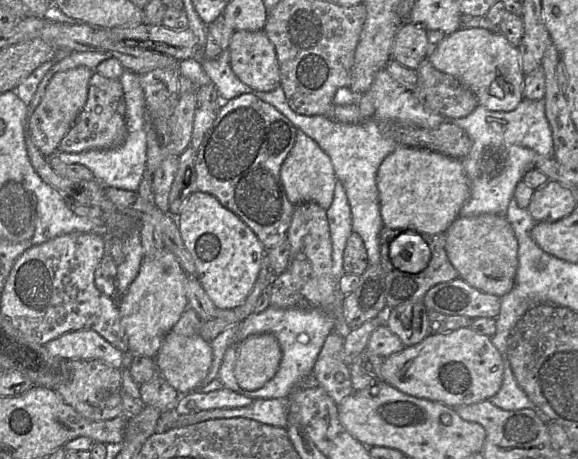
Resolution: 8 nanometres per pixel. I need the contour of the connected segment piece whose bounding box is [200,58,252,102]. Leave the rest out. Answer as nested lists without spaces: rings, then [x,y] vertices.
[[[216,59],[201,60],[201,65],[212,83],[215,85],[221,102],[228,102],[252,89],[241,82],[234,74],[229,63]]]

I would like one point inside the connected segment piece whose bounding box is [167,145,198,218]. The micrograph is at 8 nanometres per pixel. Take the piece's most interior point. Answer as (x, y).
(184, 184)

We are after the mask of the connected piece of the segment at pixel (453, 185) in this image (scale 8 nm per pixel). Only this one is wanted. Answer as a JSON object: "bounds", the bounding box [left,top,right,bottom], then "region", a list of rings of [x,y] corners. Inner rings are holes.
{"bounds":[376,145,470,233],"region":[[[399,145],[379,166],[376,181],[384,226],[418,233],[445,232],[470,195],[461,160],[424,147]]]}

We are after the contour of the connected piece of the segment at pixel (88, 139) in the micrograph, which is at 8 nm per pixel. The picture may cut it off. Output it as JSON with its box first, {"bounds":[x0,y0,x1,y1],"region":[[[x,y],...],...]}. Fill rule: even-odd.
{"bounds":[58,72,127,153],"region":[[[93,72],[88,86],[86,104],[70,131],[60,142],[58,151],[78,153],[91,149],[112,149],[127,138],[126,101],[119,79],[111,79]]]}

